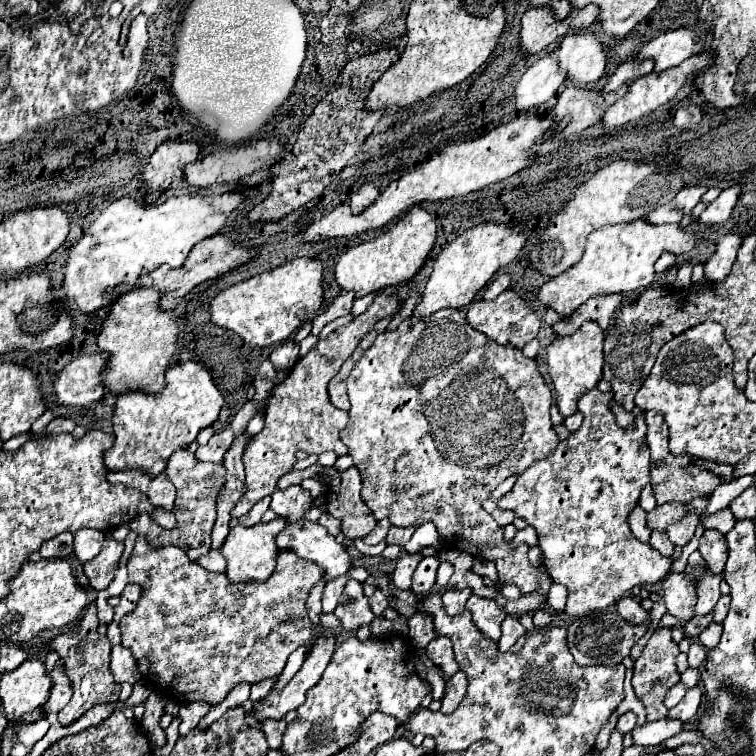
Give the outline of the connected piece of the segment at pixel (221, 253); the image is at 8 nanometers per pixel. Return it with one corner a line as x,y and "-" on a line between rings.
217,234
217,236
201,240
201,244
193,246
193,252
189,252
189,256
187,256
187,260
185,260
185,264
181,268
169,268
169,266
155,268
149,276
141,276
141,280
137,280
137,284
133,288
155,288
155,290
159,290
161,292
159,308
173,310
179,304
179,300
193,290
193,286
225,274
227,270
231,270
231,268
247,262
251,256
253,254
249,250
245,250
245,248
229,242
221,234

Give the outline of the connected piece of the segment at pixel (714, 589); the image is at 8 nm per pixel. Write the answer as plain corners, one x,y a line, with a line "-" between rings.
707,572
705,578
699,582
697,586
697,606
695,606
695,616
697,614
707,614
713,610
717,598
721,596
719,594
719,582
721,582
723,574
713,574
713,572

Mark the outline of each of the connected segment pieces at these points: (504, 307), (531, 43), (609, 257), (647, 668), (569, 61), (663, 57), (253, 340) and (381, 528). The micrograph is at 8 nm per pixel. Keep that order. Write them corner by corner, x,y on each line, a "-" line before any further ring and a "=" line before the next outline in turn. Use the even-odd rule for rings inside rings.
513,290
501,292
501,296
497,296
491,302
479,300
473,306
469,306
469,310
467,310
467,322
477,332
483,332
485,336
493,338
495,342
499,342
499,344
513,344
517,348
523,348
527,342
531,342
533,338
537,338
537,332
541,328
539,316
=
529,8
521,18
519,48
525,56
545,50
551,42
565,34
561,26
567,28
563,20
553,18
553,12
549,8
=
635,220
629,224
599,228
587,238
583,258
575,266
567,268
565,272
551,278
539,288
539,302
543,302
547,308
553,308
561,318
565,318
573,314
575,308
579,308
591,296
613,292
625,294
639,288
647,288
655,276
653,264
663,252
683,254
689,252
695,242
695,234
681,230
679,224
651,226
645,220
=
661,628
655,630
645,646
645,650
641,652
641,656
635,660
633,666
633,690
637,694
637,698
643,702
645,712
647,712
647,720
661,720
667,716
667,708
663,704
663,698
667,694
667,690
679,682
679,672
675,668
675,658
679,656
679,648
671,638
671,628
=
593,32
567,34
557,48
557,60
559,60
559,68
567,72
567,82
579,88
587,88
595,84
605,70
605,54
601,50
601,42
595,38
=
667,30
647,42
641,52
635,56
637,60
653,60
655,68
653,72
659,74
667,68
679,66
683,60
687,60
693,54
699,54
705,44
705,34
697,34
693,30
=
295,258
269,272
233,284
219,292
209,304
211,322
233,330
251,346
273,346
289,340
297,328
313,320
323,302
323,266
313,258
=
387,520
377,522
377,526
373,528
373,532
371,532
367,538
363,538
363,542
365,542
365,544
379,544
379,542
385,538
387,530
389,530
389,522
387,522

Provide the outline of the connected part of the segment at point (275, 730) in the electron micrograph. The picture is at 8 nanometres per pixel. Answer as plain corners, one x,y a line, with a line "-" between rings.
265,720
263,722
263,732
265,732
267,742
273,750
281,750
281,740
283,740
285,730
287,730
285,720

